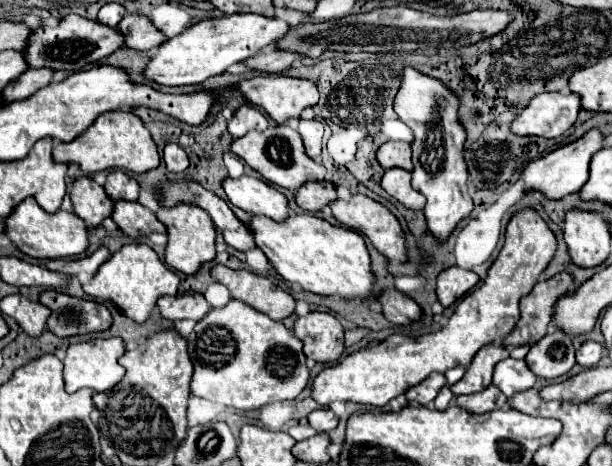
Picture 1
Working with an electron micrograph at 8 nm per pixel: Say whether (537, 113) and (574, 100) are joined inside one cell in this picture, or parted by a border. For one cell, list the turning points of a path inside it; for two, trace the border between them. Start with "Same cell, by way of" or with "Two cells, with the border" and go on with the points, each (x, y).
Same cell, by way of (555, 107)

